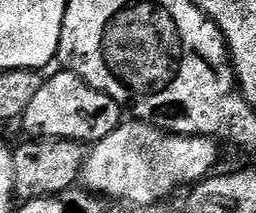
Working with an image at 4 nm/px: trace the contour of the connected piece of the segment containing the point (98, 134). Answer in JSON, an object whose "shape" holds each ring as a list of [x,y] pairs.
{"shape":[[[59,70],[56,76],[47,76],[44,79],[40,90],[33,97],[33,102],[29,104],[28,109],[25,110],[21,117],[21,125],[23,124],[24,130],[28,132],[26,135],[31,138],[77,140],[84,145],[90,146],[95,141],[113,134],[113,130],[119,127],[124,116],[124,109],[119,107],[119,103],[116,100],[109,98],[109,94],[105,94],[101,90],[89,86],[76,72]]]}

